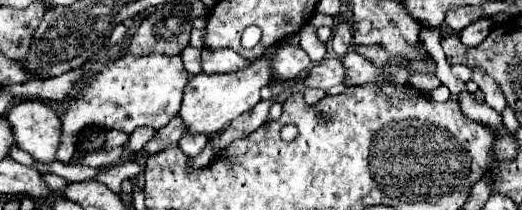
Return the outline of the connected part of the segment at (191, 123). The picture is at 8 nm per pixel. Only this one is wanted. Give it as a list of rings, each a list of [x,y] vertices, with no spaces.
[[[269,47],[265,55],[255,59],[253,65],[247,69],[225,73],[225,75],[205,75],[205,73],[195,75],[185,87],[183,103],[179,111],[179,117],[183,119],[183,125],[185,125],[185,135],[201,133],[205,137],[211,137],[215,133],[221,133],[239,115],[251,111],[261,101],[261,95],[259,95],[261,87],[271,83],[271,69],[269,69],[267,57],[269,57],[269,51],[273,49],[275,47]]]

